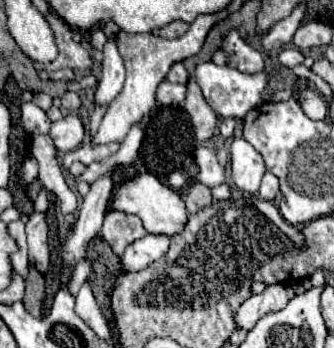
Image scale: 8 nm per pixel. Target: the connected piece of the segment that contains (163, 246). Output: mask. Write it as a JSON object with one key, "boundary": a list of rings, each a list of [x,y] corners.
{"boundary":[[[146,235],[126,247],[122,267],[126,271],[142,271],[168,251],[170,241],[164,235]]]}

